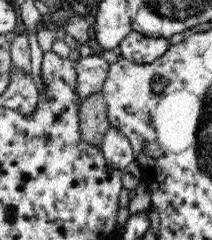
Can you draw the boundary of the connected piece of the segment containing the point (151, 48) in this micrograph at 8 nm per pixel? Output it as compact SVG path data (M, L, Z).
M132 31L124 36L117 45L121 57L136 63L152 63L168 49L168 39L163 37L146 37Z

